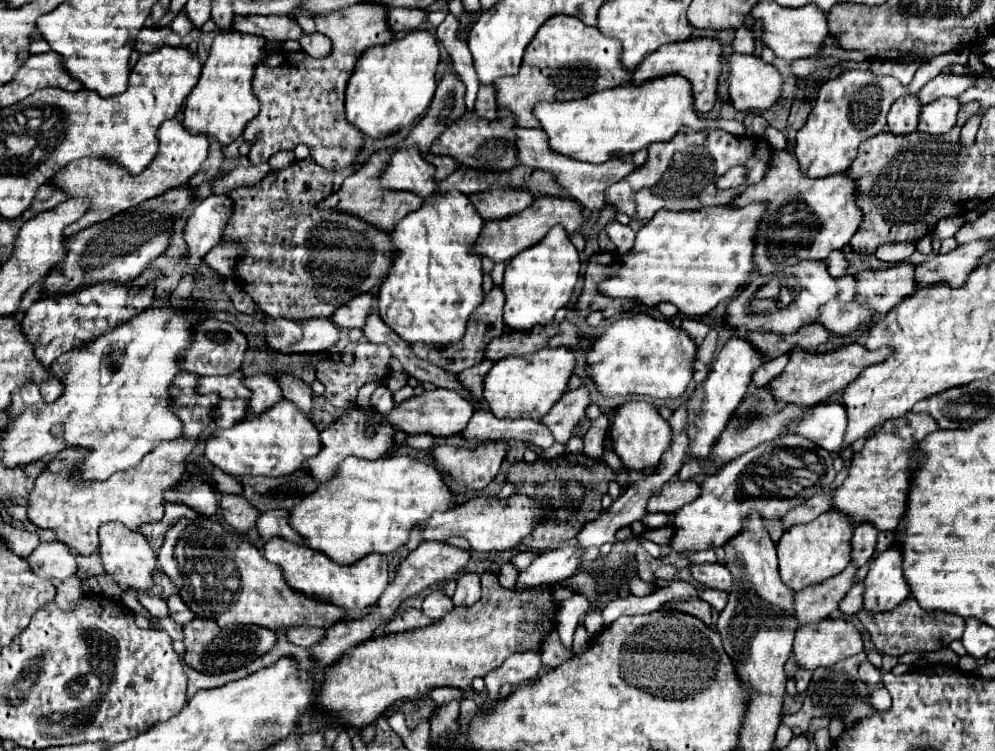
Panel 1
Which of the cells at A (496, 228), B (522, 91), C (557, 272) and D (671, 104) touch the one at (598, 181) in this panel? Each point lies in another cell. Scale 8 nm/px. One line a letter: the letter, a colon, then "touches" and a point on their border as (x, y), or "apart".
A: touches (575, 199)
B: touches (528, 127)
C: apart
D: touches (577, 158)

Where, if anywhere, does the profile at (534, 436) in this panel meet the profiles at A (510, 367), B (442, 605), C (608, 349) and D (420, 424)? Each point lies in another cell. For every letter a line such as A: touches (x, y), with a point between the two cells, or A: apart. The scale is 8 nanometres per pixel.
A: touches (509, 417)
B: apart
C: apart
D: touches (468, 422)

